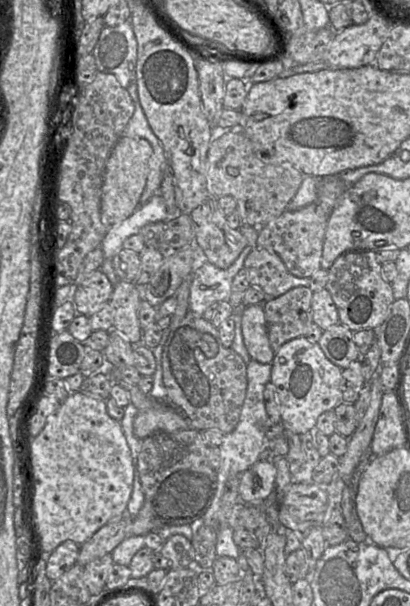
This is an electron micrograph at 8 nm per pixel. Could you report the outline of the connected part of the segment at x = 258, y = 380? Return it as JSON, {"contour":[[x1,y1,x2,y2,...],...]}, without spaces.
{"contour":[[255,360,245,362,247,365,248,386,241,409,240,420,236,428,224,435,220,445,221,463,217,470,217,486,215,496,221,496,225,491,227,481,234,475,242,474,246,469,260,460,260,454,267,447,267,437,262,431,262,425,267,421,268,414,264,403,264,389,270,382,272,365,259,363]]}

